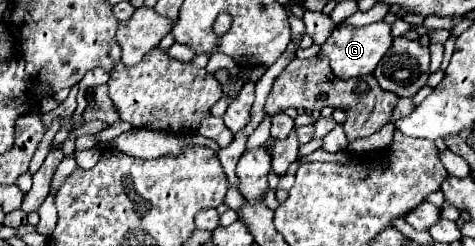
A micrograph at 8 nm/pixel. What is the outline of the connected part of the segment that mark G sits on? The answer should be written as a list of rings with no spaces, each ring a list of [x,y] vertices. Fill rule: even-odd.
[[[373,22],[369,26],[337,26],[329,40],[321,46],[321,52],[325,56],[329,56],[331,60],[331,70],[337,78],[341,80],[349,80],[349,78],[357,78],[357,76],[365,76],[371,74],[375,70],[375,66],[379,64],[379,60],[385,56],[385,52],[391,48],[393,44],[393,36],[391,36],[391,24],[387,22]]]

